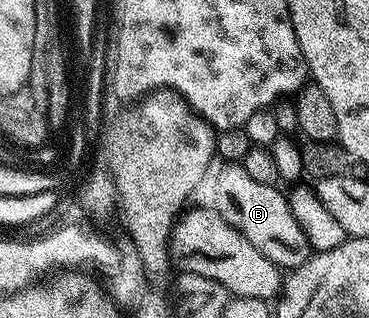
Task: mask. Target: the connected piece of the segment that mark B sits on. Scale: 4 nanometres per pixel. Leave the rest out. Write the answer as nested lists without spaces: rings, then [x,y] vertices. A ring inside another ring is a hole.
[[[213,160],[200,181],[198,198],[218,212],[226,224],[242,232],[242,236],[246,236],[246,240],[250,240],[250,244],[254,244],[254,248],[258,248],[258,252],[276,266],[295,268],[310,257],[308,237],[294,220],[285,191],[276,186],[258,184],[258,180],[253,180],[241,163]]]

